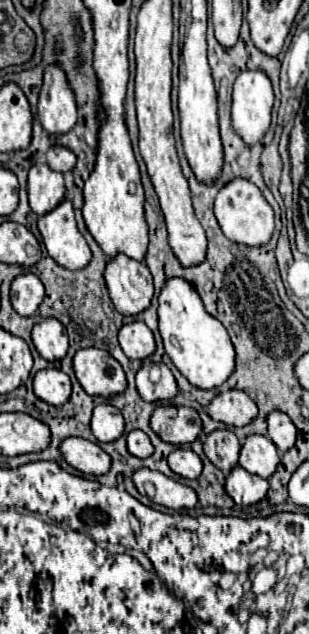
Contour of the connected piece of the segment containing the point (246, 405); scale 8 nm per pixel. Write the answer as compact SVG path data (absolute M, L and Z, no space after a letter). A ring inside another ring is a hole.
M230 389L224 393L218 393L206 407L206 413L214 419L214 421L222 421L226 425L236 425L242 427L246 423L250 423L256 413L258 407L256 403L250 399L250 395L246 395L244 391L238 389Z

